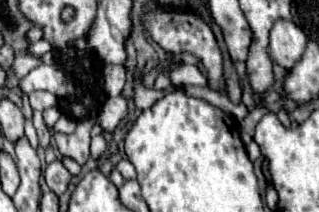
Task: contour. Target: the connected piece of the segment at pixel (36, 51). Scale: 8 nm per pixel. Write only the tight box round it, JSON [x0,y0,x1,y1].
[26,40,52,58]

